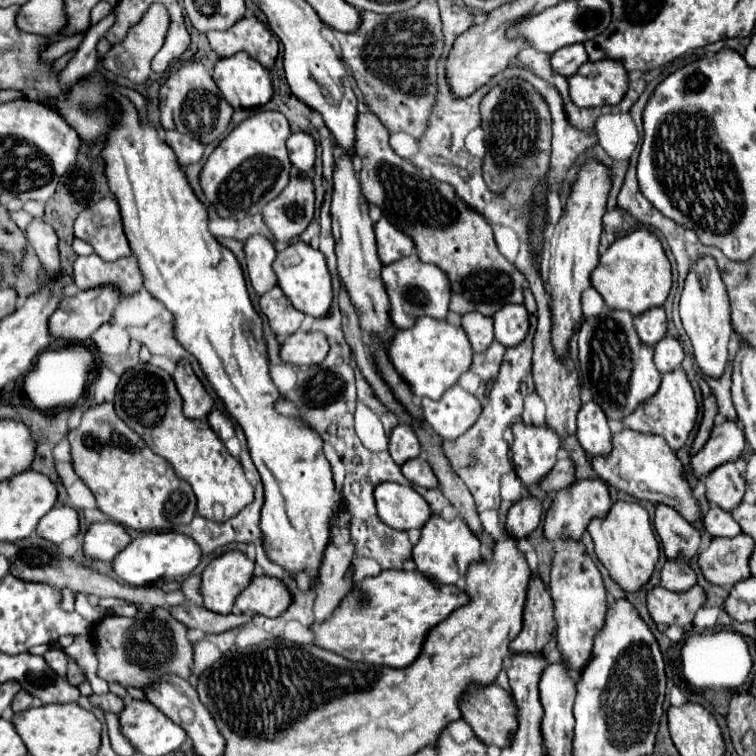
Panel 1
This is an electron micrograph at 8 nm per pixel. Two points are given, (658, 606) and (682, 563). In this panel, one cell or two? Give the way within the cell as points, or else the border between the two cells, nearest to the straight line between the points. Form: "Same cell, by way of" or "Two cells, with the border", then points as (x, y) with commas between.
Two cells, with the border (661, 585), (673, 592), (680, 593), (687, 592), (688, 589), (698, 585)

